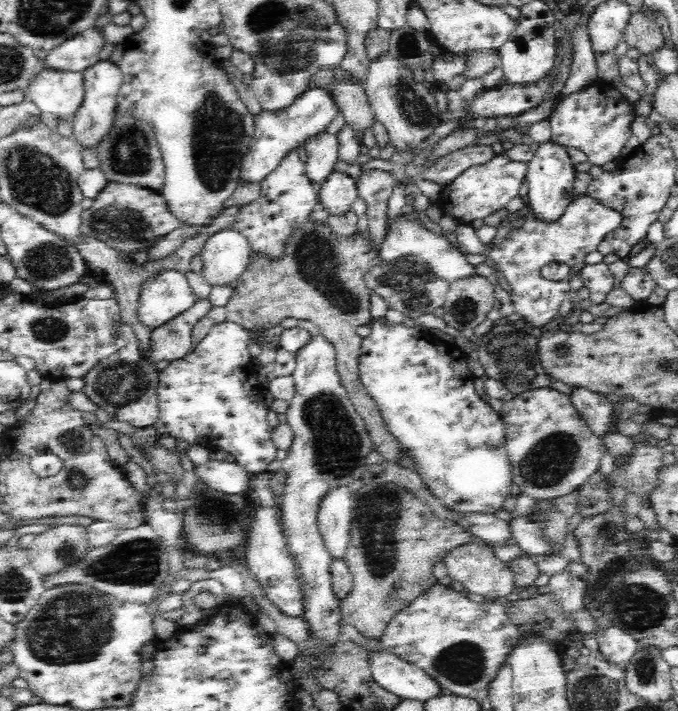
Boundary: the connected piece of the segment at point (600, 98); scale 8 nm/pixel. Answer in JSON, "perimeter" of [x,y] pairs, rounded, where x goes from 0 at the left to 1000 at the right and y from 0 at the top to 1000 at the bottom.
{"perimeter":[[[883,118],[867,122],[861,129],[838,135],[817,158],[811,162],[813,173],[813,198],[829,203],[835,207],[847,205],[866,217],[870,229],[876,232],[891,232],[892,229],[916,222],[914,211],[920,208],[925,194],[934,188],[931,174],[935,170],[937,159],[934,146],[928,145],[923,138],[900,121]]]}

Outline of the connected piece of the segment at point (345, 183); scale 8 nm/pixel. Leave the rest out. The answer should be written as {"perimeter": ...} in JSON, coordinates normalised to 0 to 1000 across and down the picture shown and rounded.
{"perimeter":[[[496,242],[468,269],[484,305],[504,305],[519,294],[519,284],[528,278],[524,253],[512,243]]]}

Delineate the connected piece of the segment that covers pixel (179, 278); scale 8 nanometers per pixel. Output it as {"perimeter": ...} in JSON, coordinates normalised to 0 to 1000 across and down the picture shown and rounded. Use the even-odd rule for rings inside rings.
{"perimeter":[[[239,377],[209,394],[204,443],[224,463],[279,436],[291,421],[271,383]]]}

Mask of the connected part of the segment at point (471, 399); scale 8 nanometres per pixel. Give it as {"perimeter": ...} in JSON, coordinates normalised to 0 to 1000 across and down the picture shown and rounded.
{"perimeter":[[[569,447],[546,453],[546,470],[537,474],[532,481],[532,502],[529,509],[529,527],[534,540],[540,544],[541,553],[555,564],[562,584],[566,586],[569,599],[578,613],[591,624],[591,632],[602,646],[608,648],[608,661],[617,665],[619,677],[628,686],[640,695],[652,710],[664,717],[676,720],[684,726],[690,723],[723,723],[729,726],[735,717],[740,716],[743,703],[752,699],[755,692],[755,654],[745,634],[746,606],[739,582],[729,578],[717,564],[705,556],[699,544],[699,527],[695,516],[690,516],[690,495],[673,480],[658,481],[643,474],[634,466],[617,466],[611,460],[596,459],[594,456],[578,456]]]}

